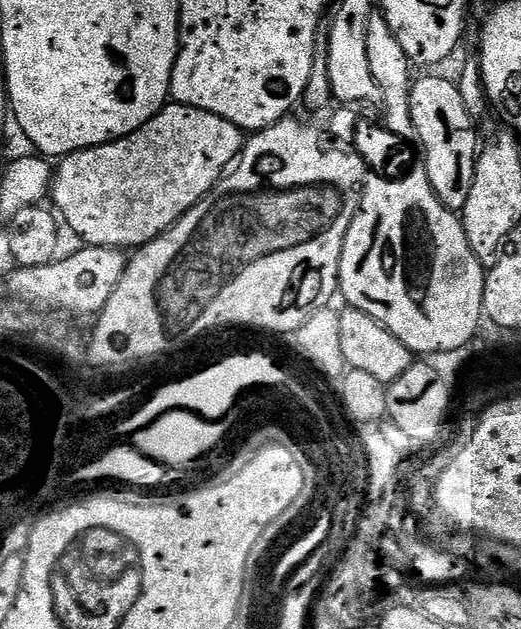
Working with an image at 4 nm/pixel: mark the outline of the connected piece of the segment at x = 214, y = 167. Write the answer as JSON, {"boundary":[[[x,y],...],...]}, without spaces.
{"boundary":[[[168,103],[164,105],[162,111],[153,119],[149,119],[137,131],[133,131],[128,137],[119,137],[111,141],[108,145],[95,145],[92,149],[82,149],[76,153],[62,158],[54,166],[51,178],[51,188],[49,190],[49,201],[59,208],[58,216],[62,224],[72,229],[80,237],[84,246],[95,246],[97,248],[113,248],[122,251],[134,251],[141,245],[148,245],[153,239],[160,237],[166,229],[172,229],[179,220],[193,208],[207,192],[219,182],[220,177],[224,176],[223,161],[234,162],[239,154],[243,152],[245,144],[244,130],[238,129],[233,123],[213,115],[209,111],[201,111],[197,107],[189,107],[178,103]]]}

